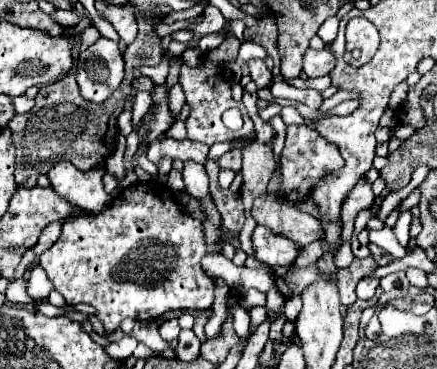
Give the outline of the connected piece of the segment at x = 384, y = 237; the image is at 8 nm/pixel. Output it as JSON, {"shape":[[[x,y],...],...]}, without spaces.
{"shape":[[[384,227],[380,231],[370,231],[370,241],[382,247],[386,253],[390,253],[394,259],[402,259],[406,255],[406,249],[398,243],[390,227]]]}

